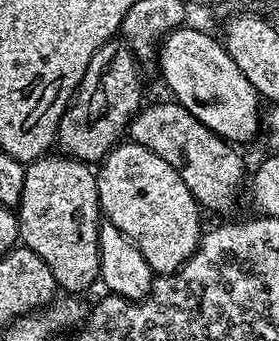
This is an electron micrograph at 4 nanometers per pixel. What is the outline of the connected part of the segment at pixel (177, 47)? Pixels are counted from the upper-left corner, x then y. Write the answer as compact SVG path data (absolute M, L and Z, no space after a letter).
M186 24L164 35L159 46L162 80L169 85L175 101L211 132L230 144L251 141L263 126L263 102L257 89L239 72L218 39L216 42L211 35L192 30L191 26Z

